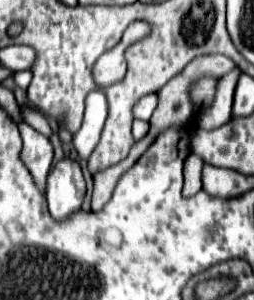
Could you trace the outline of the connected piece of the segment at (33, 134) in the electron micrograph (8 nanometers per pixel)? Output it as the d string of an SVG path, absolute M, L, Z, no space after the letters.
M21 123L19 131L21 131L21 137L23 137L21 159L23 159L25 167L31 171L31 175L35 179L35 185L41 191L45 191L47 175L49 175L51 163L53 163L53 147L51 147L51 143L45 135L35 131L27 123Z

